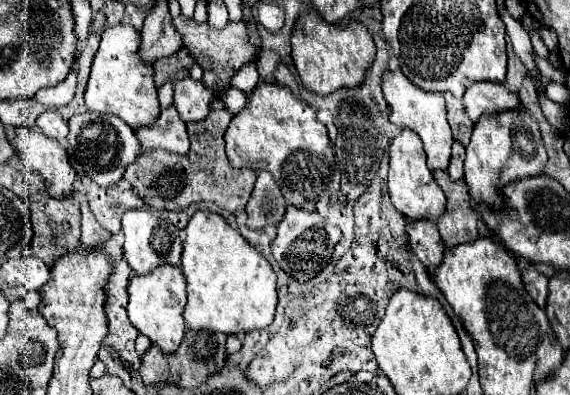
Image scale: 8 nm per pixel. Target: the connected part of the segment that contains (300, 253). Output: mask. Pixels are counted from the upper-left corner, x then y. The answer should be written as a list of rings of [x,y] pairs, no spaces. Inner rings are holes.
[[[288,206],[284,218],[278,224],[278,236],[272,242],[272,254],[288,276],[306,282],[330,262],[334,246],[340,242],[340,238],[342,232],[336,226],[330,226],[316,210]]]

